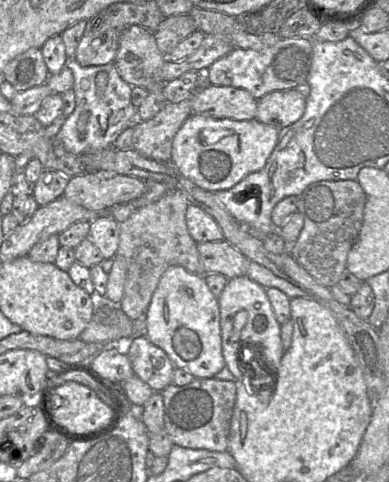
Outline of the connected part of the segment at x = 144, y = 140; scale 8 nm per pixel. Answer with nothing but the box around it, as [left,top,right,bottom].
[133,96,192,163]

